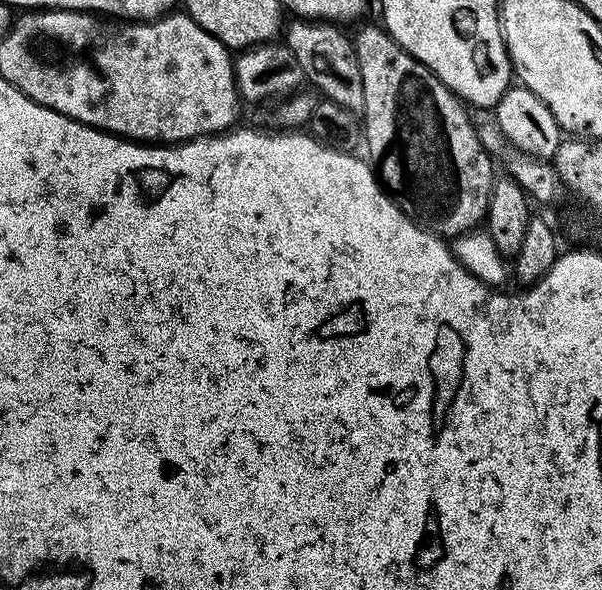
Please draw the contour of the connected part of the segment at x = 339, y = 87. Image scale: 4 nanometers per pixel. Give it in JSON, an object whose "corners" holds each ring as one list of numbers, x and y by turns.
{"corners":[[294,19,285,26,284,44,290,48,292,55,296,55,296,63,300,63,303,78,311,81,313,88,327,101,334,101,337,105,351,111,362,108,364,99,364,79,360,75,360,63,356,59,353,40,341,33,337,24,328,21,312,21,309,19]]}

